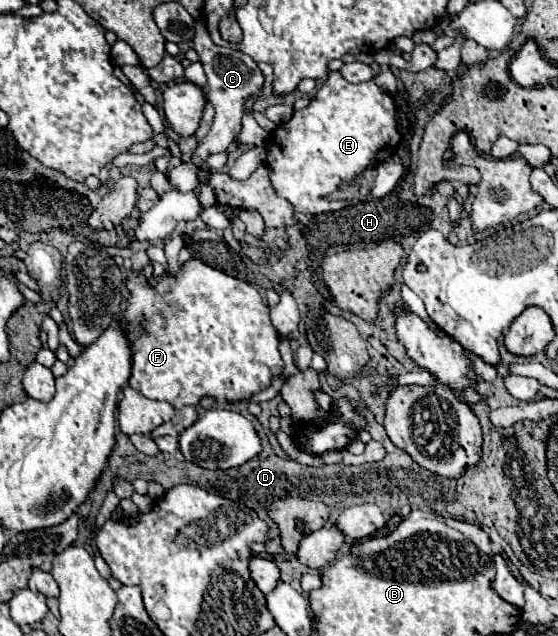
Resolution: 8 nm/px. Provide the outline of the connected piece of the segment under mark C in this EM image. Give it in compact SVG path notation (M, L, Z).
M196 22L192 42L194 42L194 50L200 56L204 72L208 76L208 84L210 84L208 100L214 106L216 114L214 114L214 122L212 122L208 134L198 142L192 158L188 162L180 162L180 164L176 164L174 168L168 170L168 184L176 192L190 192L190 190L194 190L196 184L198 184L198 168L206 162L206 158L210 154L216 154L216 152L226 152L226 148L230 146L230 142L234 140L234 136L242 128L242 124L240 124L240 118L244 114L242 104L252 94L258 94L262 90L262 86L264 86L264 76L258 70L258 64L250 56L246 56L246 54L242 54L238 50L222 48L222 46L212 44L212 40L208 36L208 30L206 30L206 26L202 22Z

